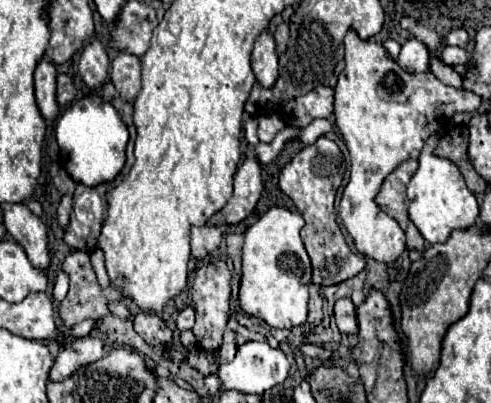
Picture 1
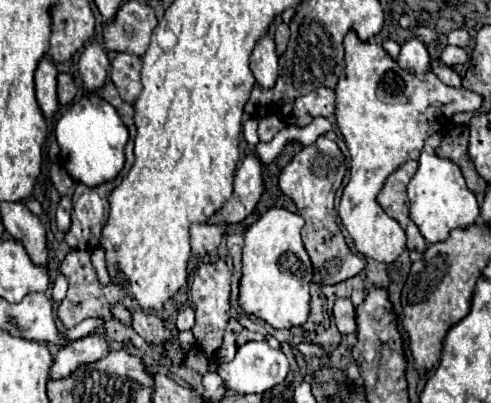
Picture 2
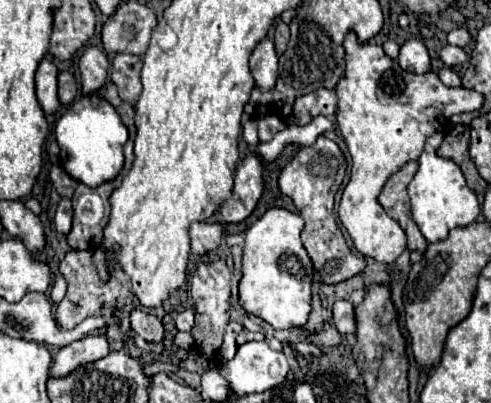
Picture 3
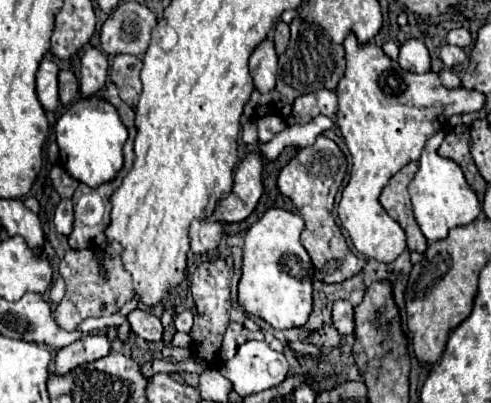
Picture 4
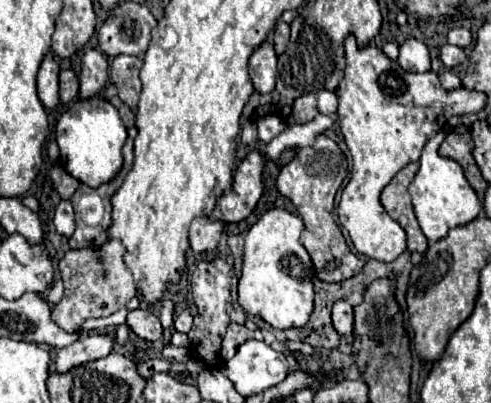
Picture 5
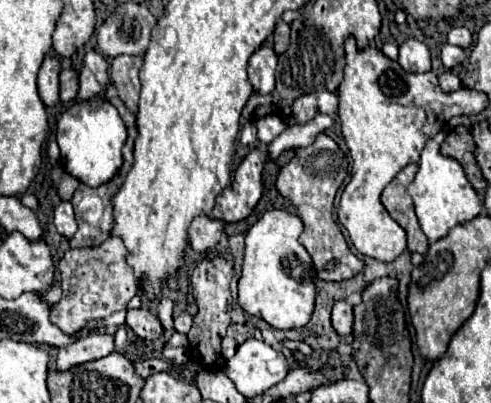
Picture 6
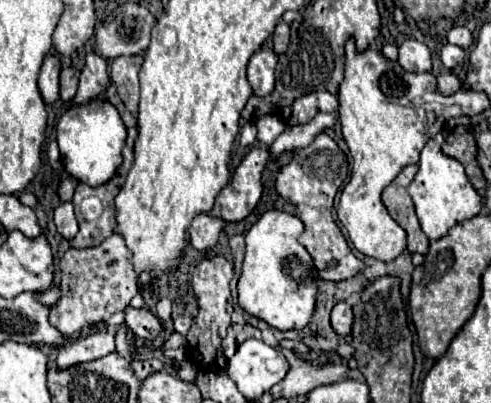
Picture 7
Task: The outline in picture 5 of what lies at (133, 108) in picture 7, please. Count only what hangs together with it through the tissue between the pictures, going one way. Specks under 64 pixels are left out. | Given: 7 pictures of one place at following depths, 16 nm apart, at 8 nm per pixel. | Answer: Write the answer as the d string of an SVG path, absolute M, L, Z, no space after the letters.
M128 54L116 56L110 66L110 80L116 84L118 96L122 98L122 102L126 102L132 110L136 110L138 96L142 90L142 84L138 78L140 68L142 68L142 58L128 56Z

